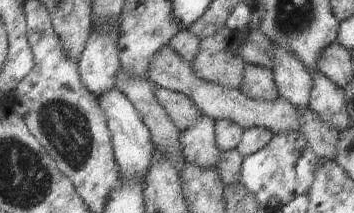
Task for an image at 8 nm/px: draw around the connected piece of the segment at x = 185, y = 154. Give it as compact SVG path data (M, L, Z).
M202 114L185 131L179 133L182 157L189 164L201 167L216 167L221 151L217 148L215 136L216 120Z

